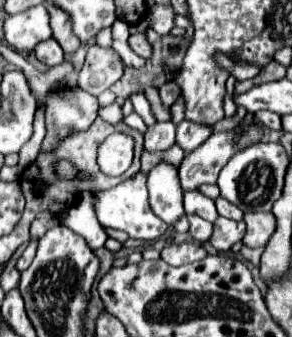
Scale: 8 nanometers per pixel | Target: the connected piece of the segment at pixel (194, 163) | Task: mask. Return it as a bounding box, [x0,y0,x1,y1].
[179,126,261,190]

